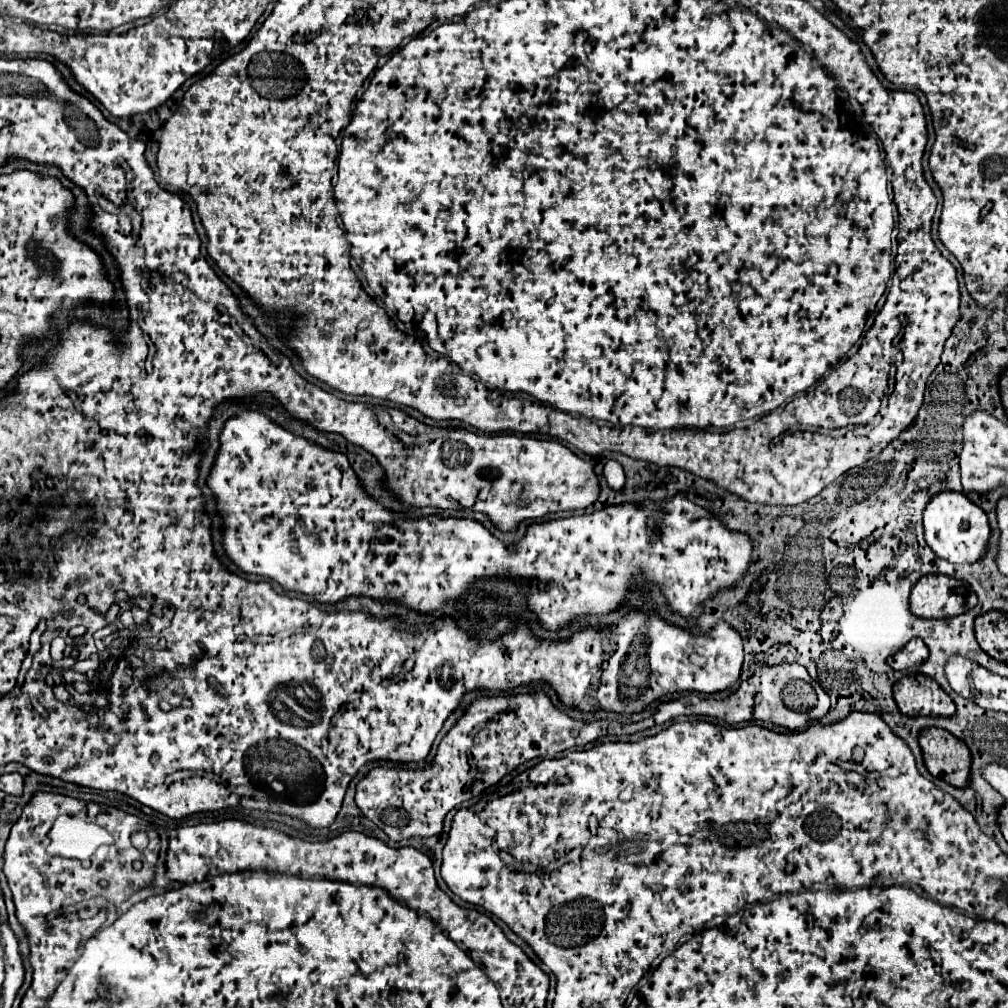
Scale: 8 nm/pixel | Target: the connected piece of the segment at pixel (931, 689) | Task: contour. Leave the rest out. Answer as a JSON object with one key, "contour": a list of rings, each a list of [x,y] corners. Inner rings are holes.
{"contour":[[[924,674],[904,676],[894,686],[894,700],[906,716],[954,716],[956,706],[952,698]]]}

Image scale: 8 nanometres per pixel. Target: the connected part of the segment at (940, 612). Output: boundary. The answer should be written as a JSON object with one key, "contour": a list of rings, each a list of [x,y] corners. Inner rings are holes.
{"contour":[[[922,576],[910,594],[910,610],[918,618],[952,618],[978,604],[974,590],[950,576]]]}

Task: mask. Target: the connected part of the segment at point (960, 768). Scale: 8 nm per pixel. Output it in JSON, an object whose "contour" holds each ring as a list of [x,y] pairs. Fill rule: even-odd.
{"contour":[[[928,728],[920,732],[920,748],[928,772],[956,788],[966,788],[970,782],[970,750],[940,728]]]}

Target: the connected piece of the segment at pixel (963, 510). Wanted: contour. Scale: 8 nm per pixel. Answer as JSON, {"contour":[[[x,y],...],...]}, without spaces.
{"contour":[[[942,492],[934,496],[924,510],[924,536],[934,554],[948,560],[950,564],[974,564],[982,558],[982,554],[986,554],[990,524],[984,510],[972,504],[964,494]]]}

